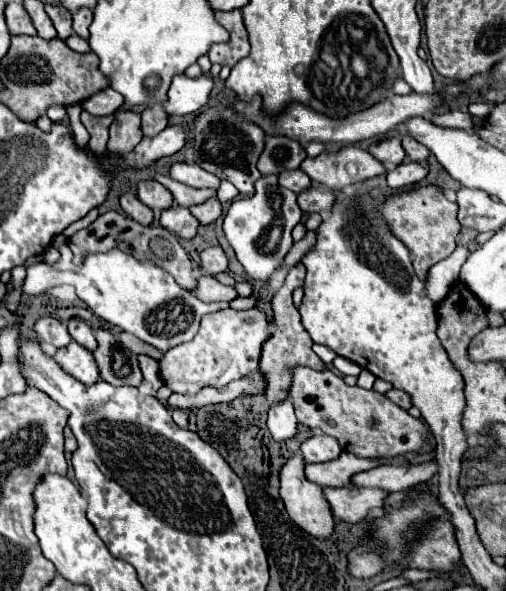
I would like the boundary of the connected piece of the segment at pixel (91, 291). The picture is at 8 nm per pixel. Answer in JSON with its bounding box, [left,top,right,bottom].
[22,234,228,352]

